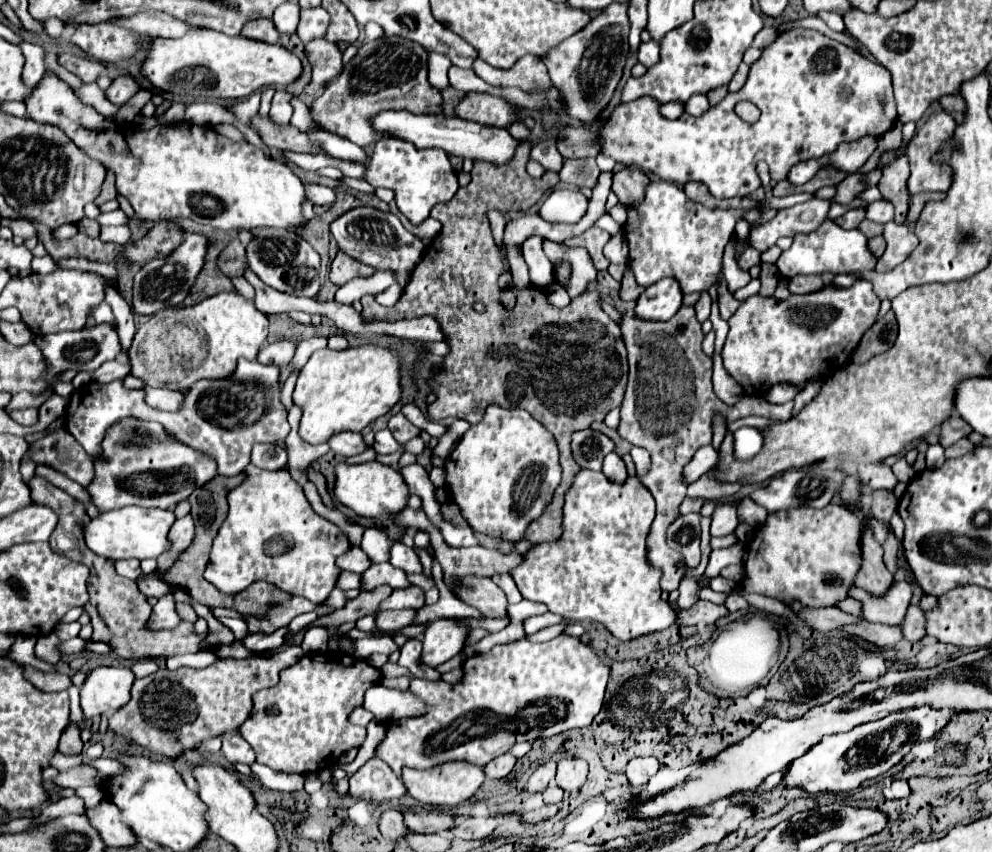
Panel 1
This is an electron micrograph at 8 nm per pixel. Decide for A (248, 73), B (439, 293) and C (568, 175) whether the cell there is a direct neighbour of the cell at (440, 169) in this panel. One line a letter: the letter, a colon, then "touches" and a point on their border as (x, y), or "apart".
A: apart
B: touches (442, 202)
C: apart

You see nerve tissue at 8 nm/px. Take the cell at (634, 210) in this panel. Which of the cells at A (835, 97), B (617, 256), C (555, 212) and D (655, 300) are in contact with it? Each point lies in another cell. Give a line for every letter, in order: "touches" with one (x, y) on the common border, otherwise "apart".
A: touches (668, 181)
B: touches (628, 246)
C: apart
D: touches (669, 277)

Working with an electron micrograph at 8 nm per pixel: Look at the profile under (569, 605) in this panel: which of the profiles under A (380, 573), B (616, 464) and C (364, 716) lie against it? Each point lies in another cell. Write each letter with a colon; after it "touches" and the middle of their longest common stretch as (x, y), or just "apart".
A: apart
B: touches (612, 480)
C: apart

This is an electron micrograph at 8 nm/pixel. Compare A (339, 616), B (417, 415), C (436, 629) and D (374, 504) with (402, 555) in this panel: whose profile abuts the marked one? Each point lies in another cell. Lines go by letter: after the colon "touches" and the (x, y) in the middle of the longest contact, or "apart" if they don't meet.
A: apart
B: apart
C: apart
D: apart

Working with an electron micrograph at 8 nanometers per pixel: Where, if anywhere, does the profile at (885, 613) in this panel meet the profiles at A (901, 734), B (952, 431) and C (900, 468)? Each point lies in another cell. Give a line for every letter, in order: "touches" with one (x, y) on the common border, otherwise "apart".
A: apart
B: apart
C: apart

